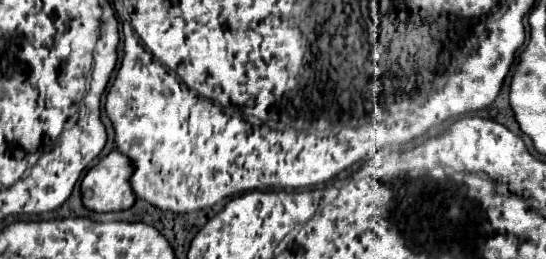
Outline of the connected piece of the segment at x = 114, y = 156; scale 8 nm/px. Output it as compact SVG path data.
M112 150L86 172L80 184L82 204L92 212L118 212L132 208L136 196L128 184L130 174L130 160L118 150Z

